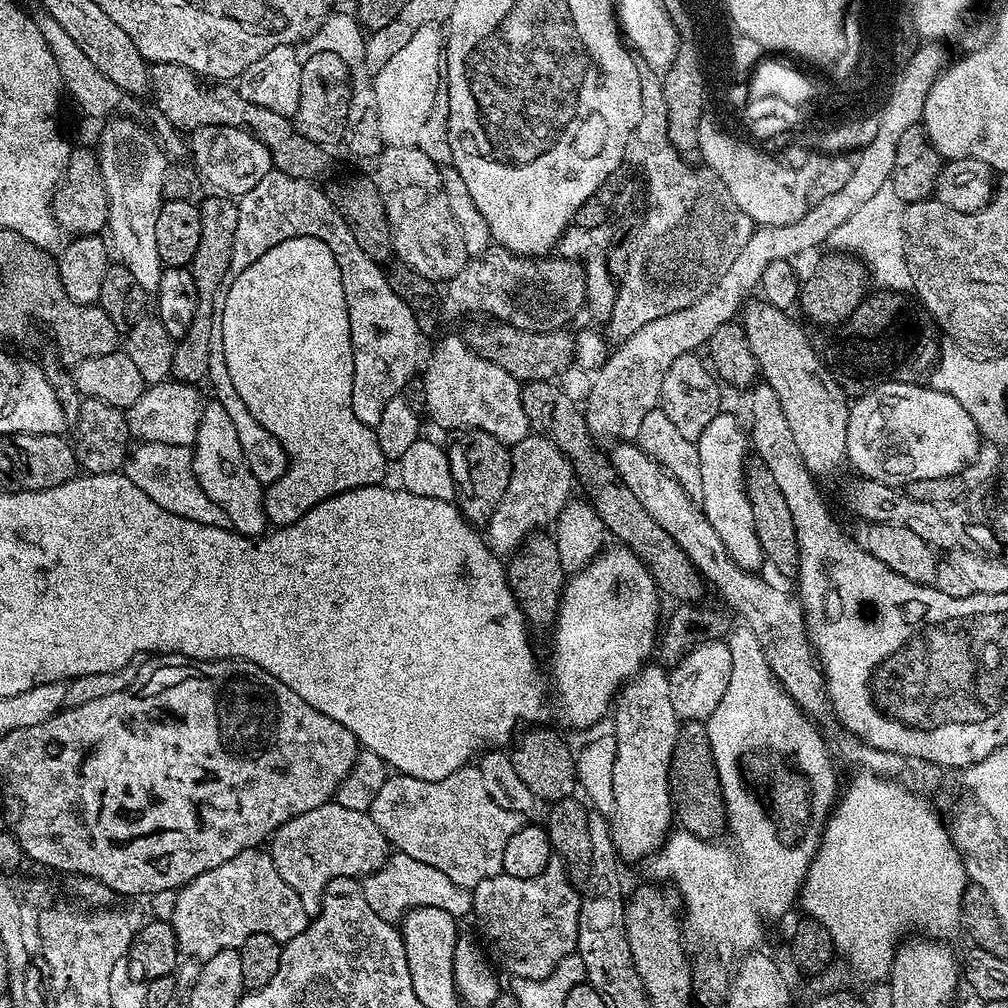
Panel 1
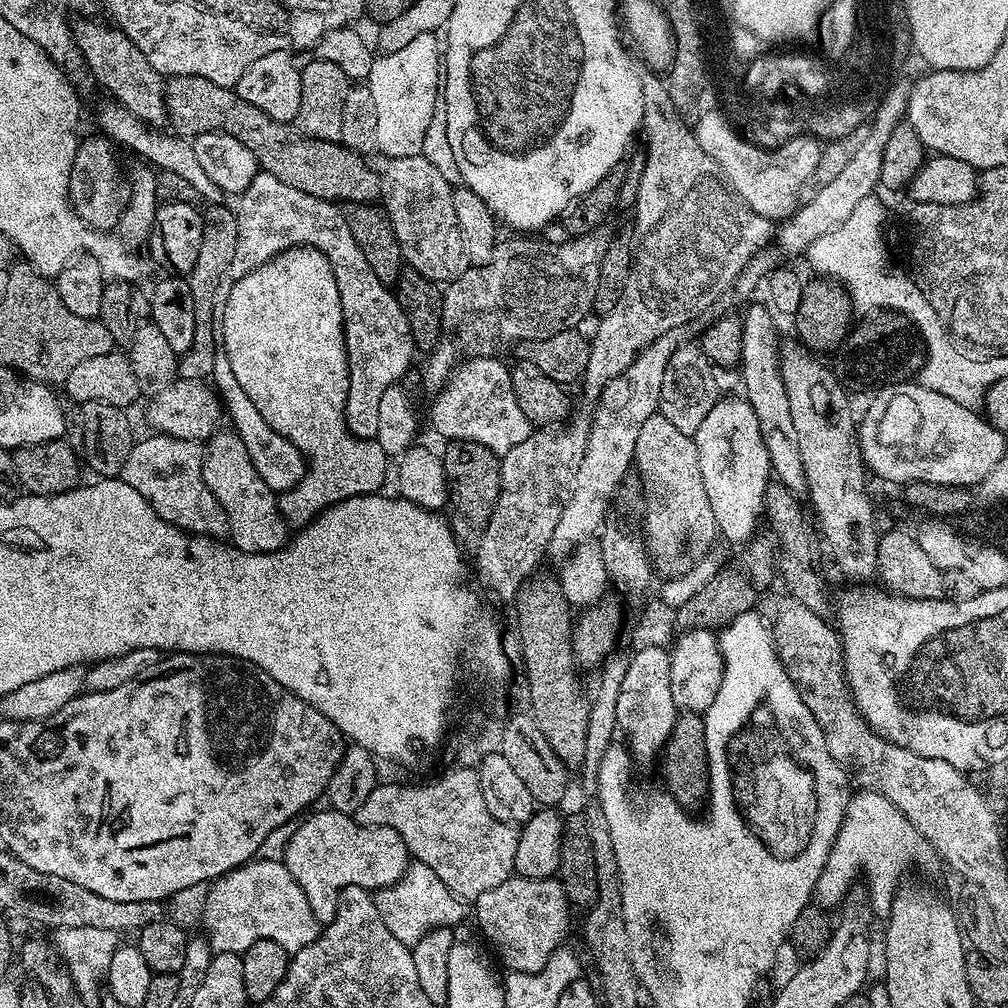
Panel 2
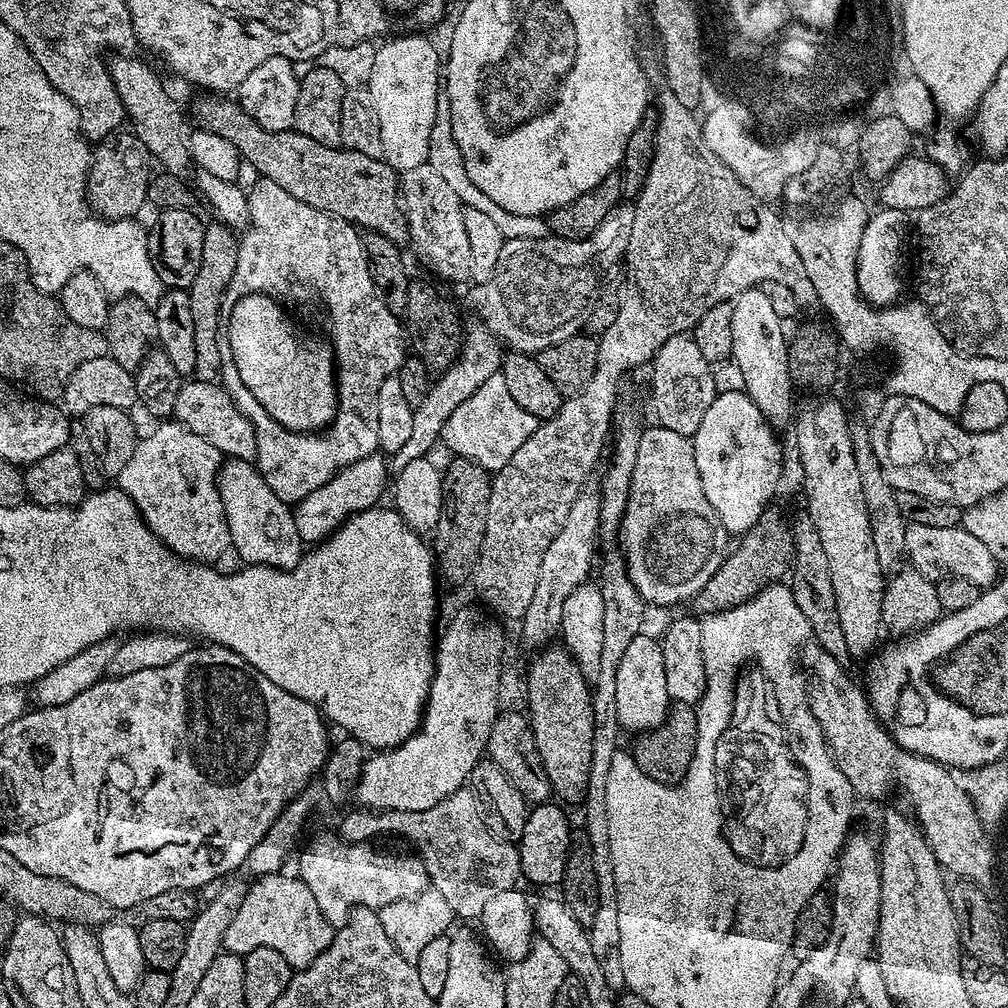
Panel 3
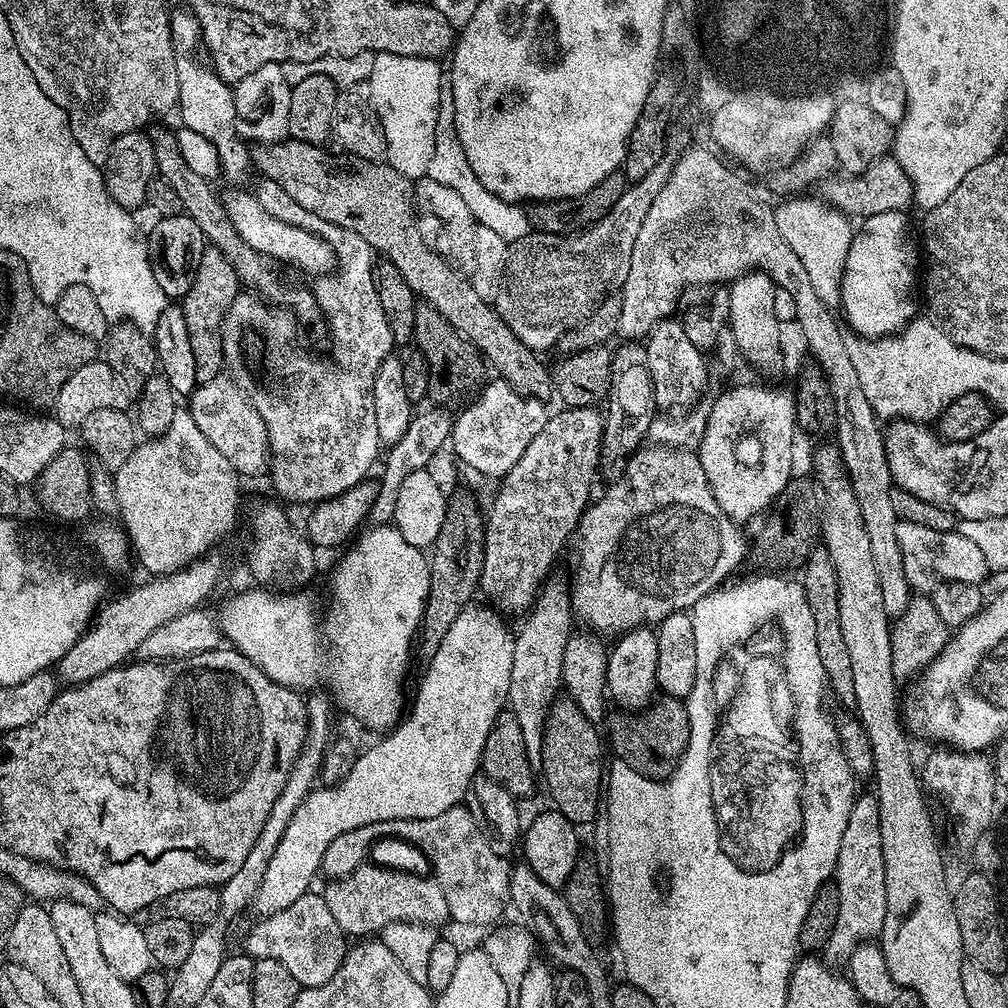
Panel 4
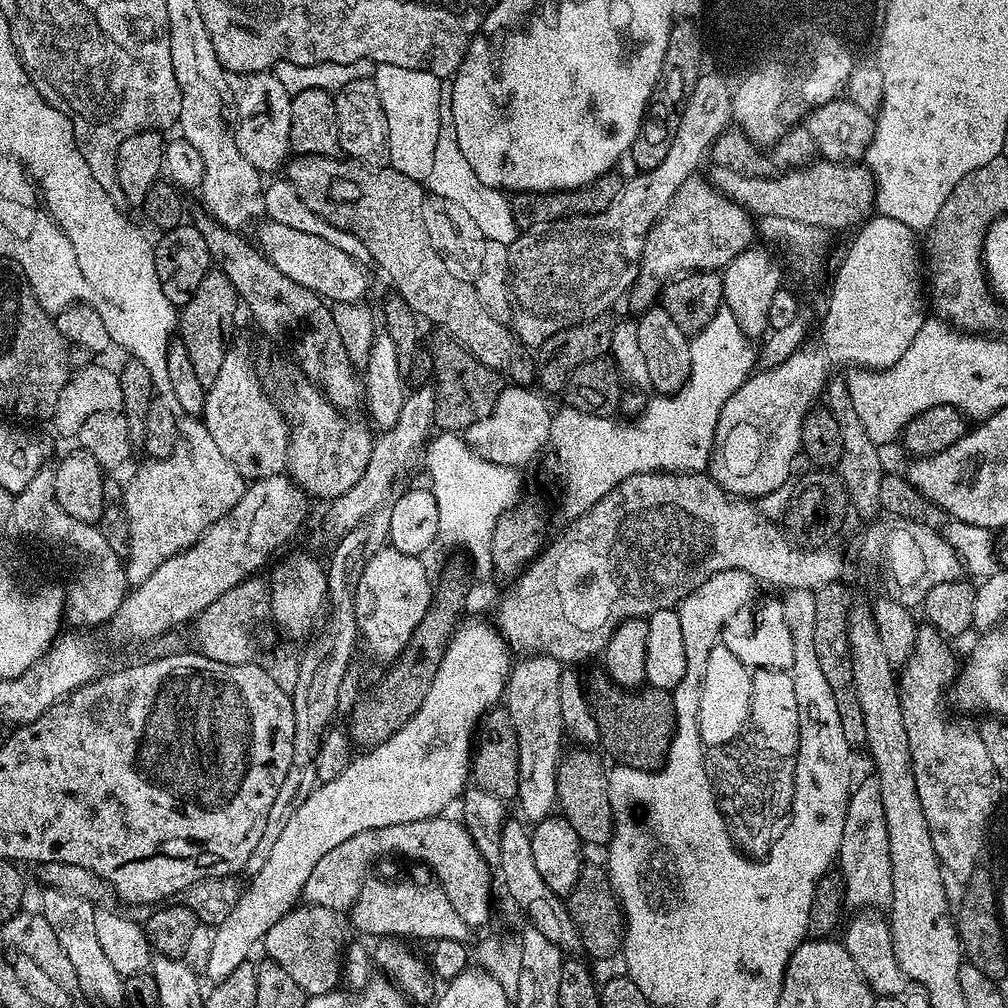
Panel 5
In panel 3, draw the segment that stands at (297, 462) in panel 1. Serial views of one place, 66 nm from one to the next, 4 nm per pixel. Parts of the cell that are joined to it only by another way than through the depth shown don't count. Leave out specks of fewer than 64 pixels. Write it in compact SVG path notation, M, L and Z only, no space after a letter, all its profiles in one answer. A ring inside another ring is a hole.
M243 299L240 308L234 309L232 315L232 336L228 339L232 351L234 366L238 366L238 378L258 398L262 406L266 406L266 414L274 418L291 432L316 434L327 429L336 418L336 402L338 387L332 382L332 364L328 364L328 351L320 348L317 340L300 340L284 320L280 320L280 312L272 308L268 300ZM373 454L346 466L336 472L330 482L318 486L318 490L310 490L306 498L302 498L296 505L292 517L294 526L298 526L298 534L305 542L319 542L327 540L332 533L337 532L354 514L367 508L377 507L384 496L384 491L390 488L389 465L384 465L385 457Z

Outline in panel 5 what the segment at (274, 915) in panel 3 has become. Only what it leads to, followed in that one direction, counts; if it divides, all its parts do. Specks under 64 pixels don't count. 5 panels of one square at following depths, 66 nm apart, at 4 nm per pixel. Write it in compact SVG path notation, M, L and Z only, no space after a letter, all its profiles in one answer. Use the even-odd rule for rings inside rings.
M317 904L297 907L289 911L281 920L274 922L262 941L263 955L278 962L298 986L302 986L305 997L337 991L342 980L342 953L346 948L341 917L331 908Z

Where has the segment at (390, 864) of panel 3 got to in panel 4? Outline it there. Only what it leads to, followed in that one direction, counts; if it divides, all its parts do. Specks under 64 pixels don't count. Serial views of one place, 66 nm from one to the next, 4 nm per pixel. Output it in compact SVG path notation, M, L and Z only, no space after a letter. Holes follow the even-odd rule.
M365 862L343 878L331 881L328 889L322 892L324 900L330 906L330 914L334 914L334 922L344 931L348 938L366 938L371 934L383 933L386 926L394 922L406 922L407 924L427 924L440 926L443 920L449 919L446 906L446 894L442 894L442 886L434 878L423 880L412 872L395 872L392 868L379 868L373 862Z

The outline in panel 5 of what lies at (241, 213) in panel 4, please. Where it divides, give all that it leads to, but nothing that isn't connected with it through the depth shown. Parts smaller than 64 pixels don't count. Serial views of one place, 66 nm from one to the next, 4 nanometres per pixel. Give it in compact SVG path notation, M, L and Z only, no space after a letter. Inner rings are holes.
M265 219L260 226L258 248L282 274L292 276L304 286L314 289L323 299L336 304L359 303L366 298L370 278L364 273L365 265L361 261L338 250L338 246L326 242L326 238L282 226L277 220Z

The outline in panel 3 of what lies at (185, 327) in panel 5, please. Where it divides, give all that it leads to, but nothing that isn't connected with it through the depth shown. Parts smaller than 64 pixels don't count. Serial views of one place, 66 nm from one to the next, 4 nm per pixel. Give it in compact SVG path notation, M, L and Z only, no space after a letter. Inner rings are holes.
M212 222L204 229L202 238L202 266L198 266L198 274L194 274L194 282L191 288L187 289L190 298L190 311L194 318L194 370L192 376L197 380L215 381L220 374L220 362L217 359L218 342L221 339L221 328L217 325L217 318L222 315L225 307L226 293L230 282L234 278L234 270L238 266L238 236L227 224Z

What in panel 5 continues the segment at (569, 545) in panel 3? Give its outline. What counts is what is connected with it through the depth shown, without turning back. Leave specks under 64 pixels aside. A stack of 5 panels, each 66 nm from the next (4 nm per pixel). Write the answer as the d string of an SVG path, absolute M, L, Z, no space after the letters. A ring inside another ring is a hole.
M528 654L521 660L521 664L513 663L508 673L506 707L518 738L518 805L525 821L539 822L553 815L557 807L556 771L562 759L560 743L566 740L562 705L558 702L562 665L553 656L543 654Z

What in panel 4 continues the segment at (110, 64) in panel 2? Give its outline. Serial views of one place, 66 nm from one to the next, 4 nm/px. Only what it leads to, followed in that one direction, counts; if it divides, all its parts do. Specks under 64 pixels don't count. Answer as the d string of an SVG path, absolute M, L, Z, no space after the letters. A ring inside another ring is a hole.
M156 128L151 129L150 135L159 179L170 182L170 186L174 186L178 198L182 198L184 212L190 218L194 218L194 222L201 227L207 243L222 253L227 261L234 266L235 273L240 278L246 279L252 284L258 284L258 286L272 286L270 276L274 271L273 267L265 260L265 257L242 241L241 235L228 221L228 212L224 209L221 197L219 195L216 197L215 190L208 185L211 183L205 177L194 174L194 170L190 170L186 166L186 162L182 159L182 150L178 150L176 145L176 132L173 129Z

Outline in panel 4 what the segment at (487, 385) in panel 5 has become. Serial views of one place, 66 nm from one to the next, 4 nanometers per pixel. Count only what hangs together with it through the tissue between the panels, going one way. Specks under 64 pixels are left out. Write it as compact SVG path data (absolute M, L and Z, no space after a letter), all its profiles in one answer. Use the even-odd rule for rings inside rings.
M426 302L417 303L414 310L414 344L429 364L428 395L437 400L437 405L447 405L447 400L456 399L472 387L479 389L485 383L486 364L480 353L458 334L458 330L454 330L454 326L450 326L450 322L446 322L446 318L442 318L442 314L438 314L438 310L434 310L434 306Z

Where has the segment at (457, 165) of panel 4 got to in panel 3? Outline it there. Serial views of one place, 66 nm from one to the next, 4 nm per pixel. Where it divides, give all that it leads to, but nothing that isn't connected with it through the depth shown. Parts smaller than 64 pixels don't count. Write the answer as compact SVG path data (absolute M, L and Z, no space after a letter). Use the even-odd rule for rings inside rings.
M444 98L438 102L438 114L434 114L434 126L430 130L430 150L428 151L427 164L434 170L438 170L438 174L442 174L442 179L449 184L450 190L454 190L454 194L458 194L461 204L480 210L482 214L491 217L491 221L498 226L499 233L504 235L505 240L513 240L519 236L549 235L548 222L545 217L510 214L510 210L502 210L502 206L498 206L498 202L490 202L490 198L486 198L486 194L482 194L482 190L478 190L478 186L474 186L474 182L470 182L470 174L466 174L466 162L462 162L458 142L454 142L454 130L448 113L448 102Z

